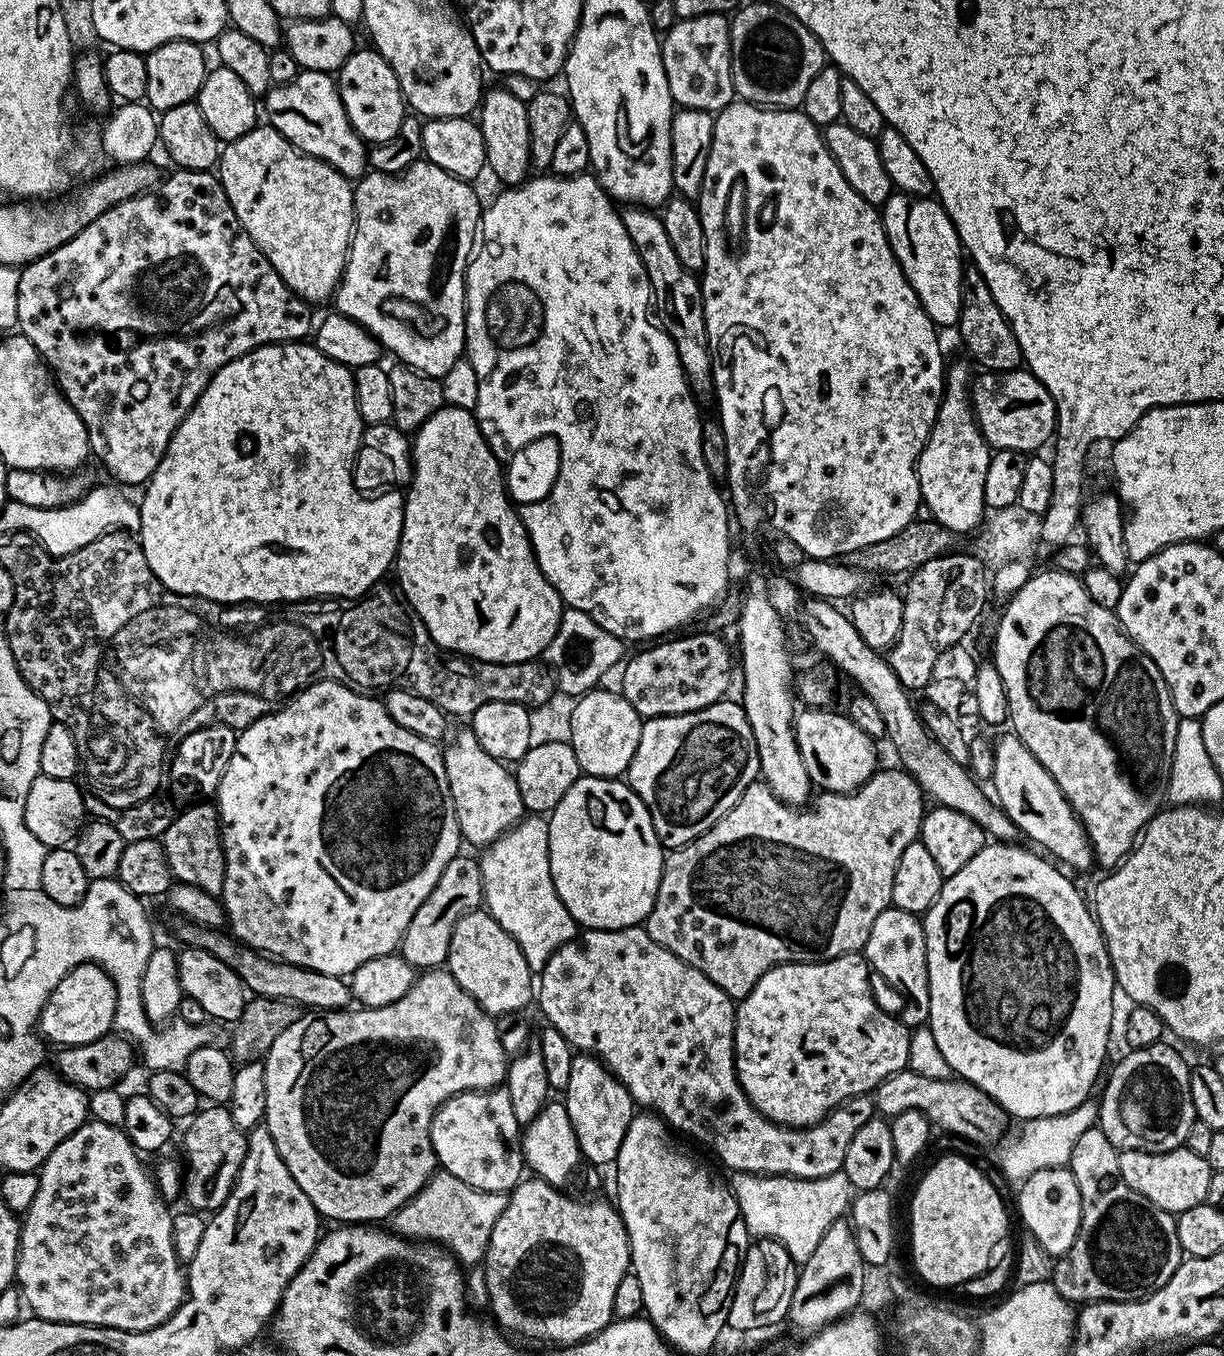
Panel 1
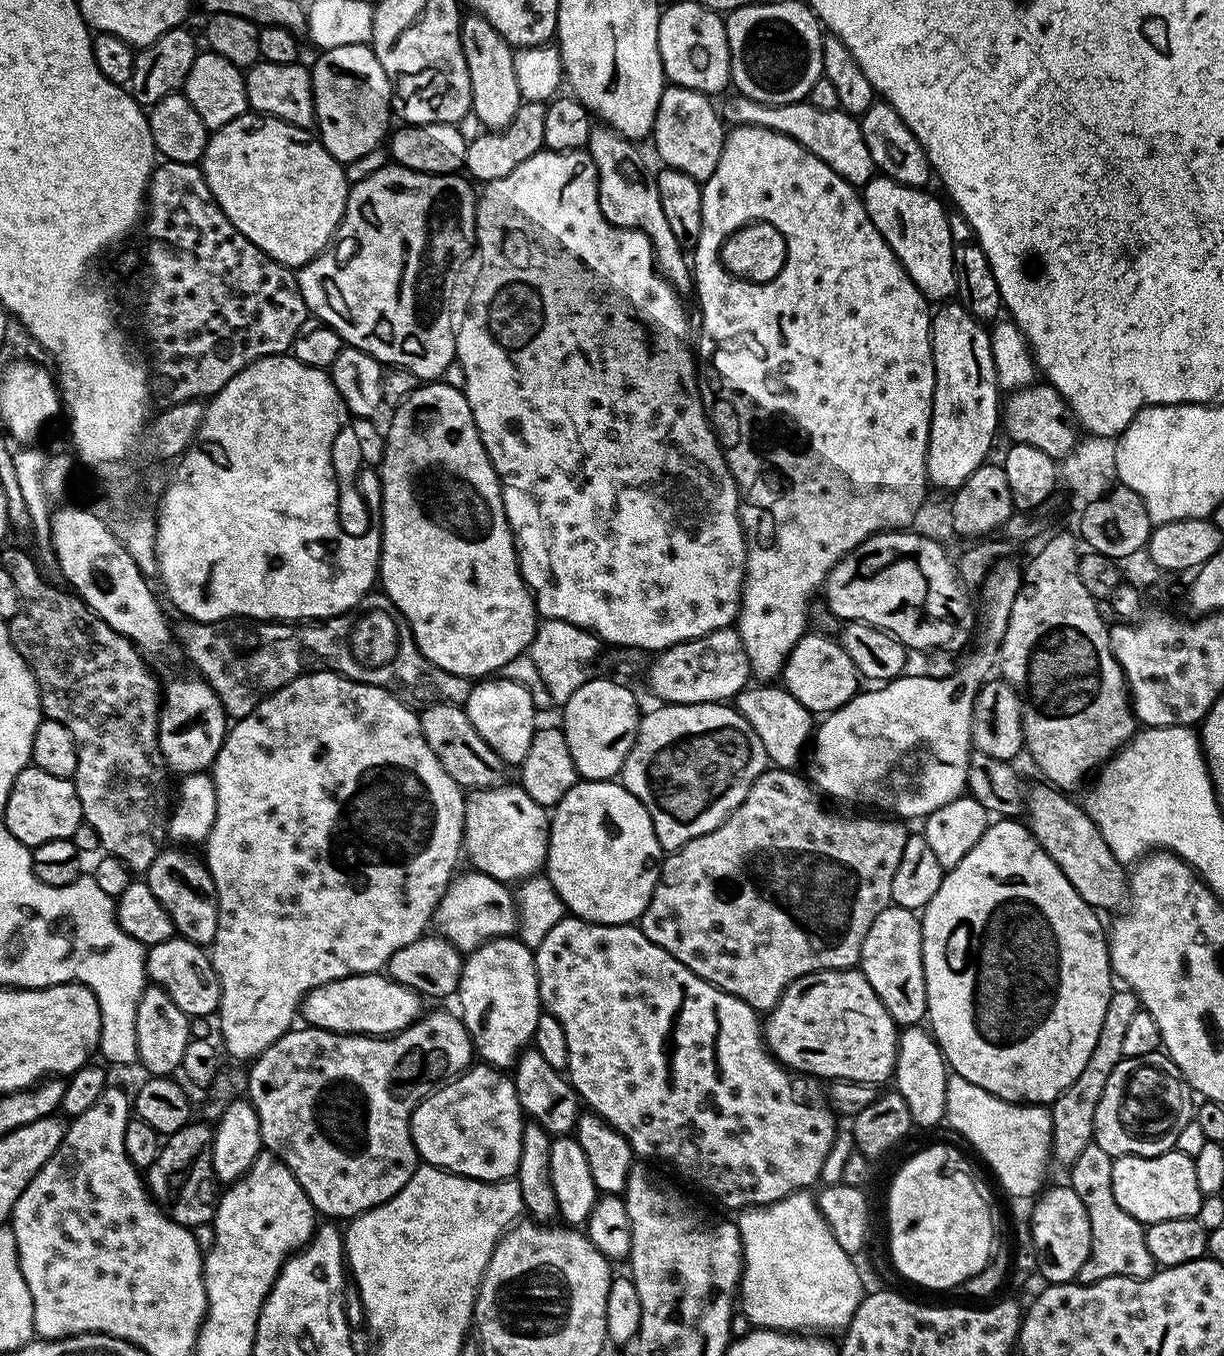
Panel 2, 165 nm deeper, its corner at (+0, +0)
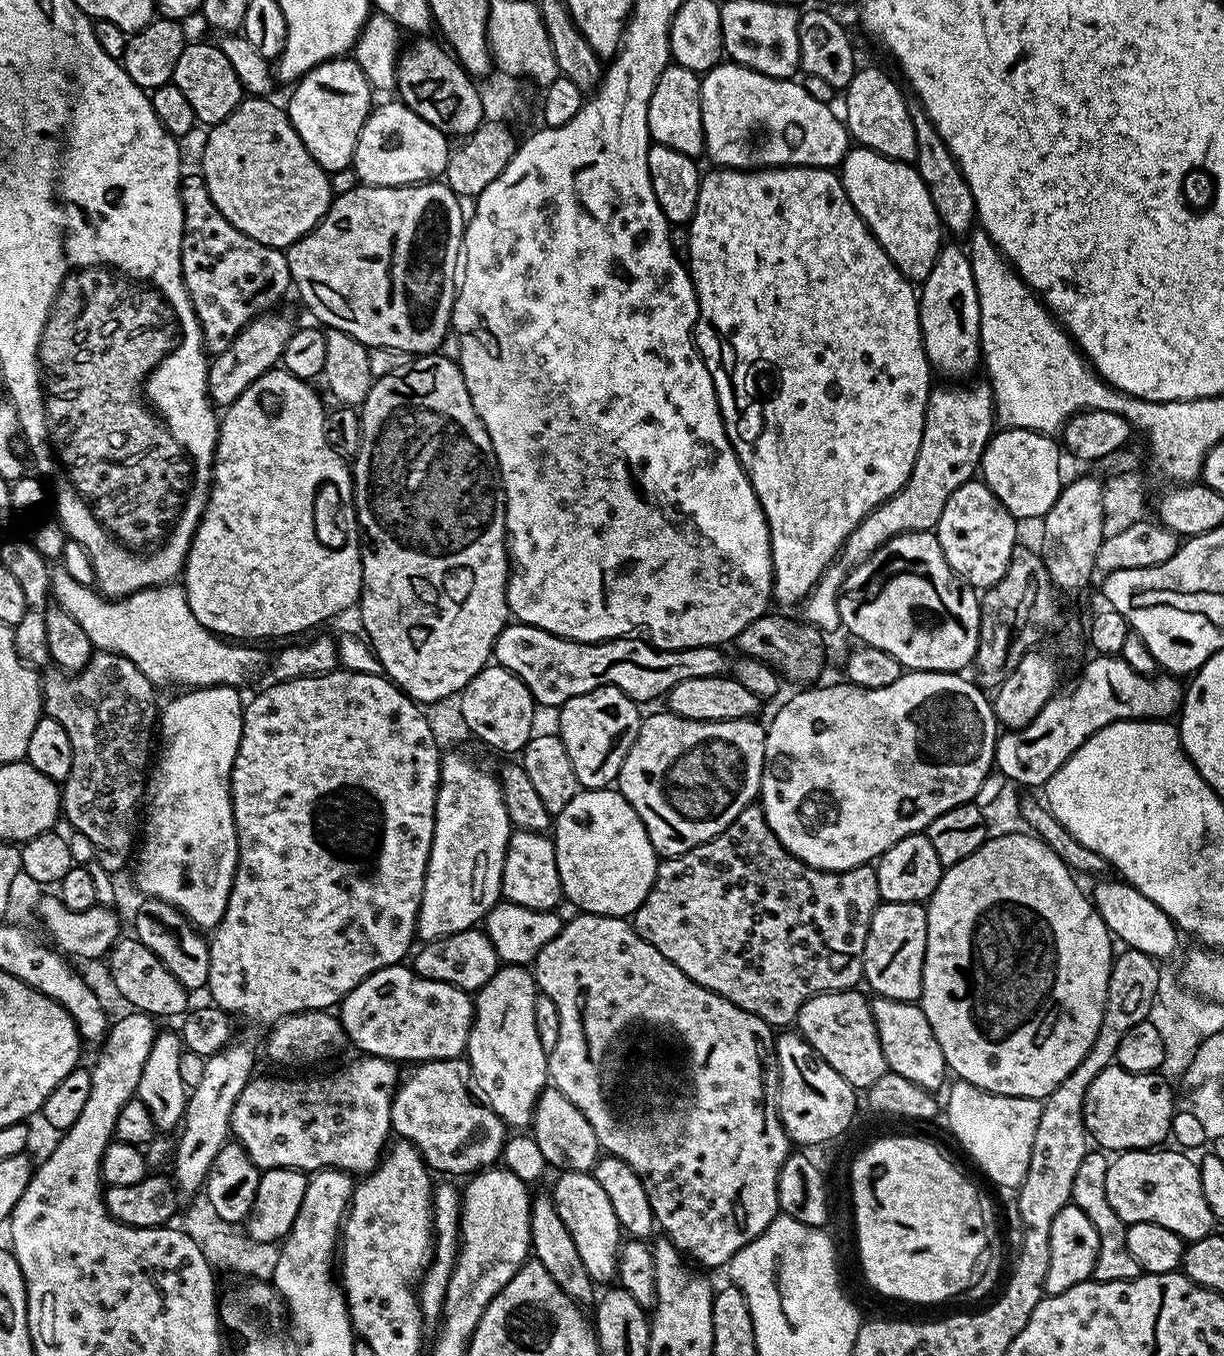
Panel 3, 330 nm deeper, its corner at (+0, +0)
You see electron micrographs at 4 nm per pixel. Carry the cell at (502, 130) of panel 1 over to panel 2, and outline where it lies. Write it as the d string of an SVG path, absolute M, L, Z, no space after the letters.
M468 14L460 22L460 41L462 54L466 58L466 66L470 74L470 90L472 91L471 115L477 116L488 130L505 128L518 114L518 106L522 103L518 90L518 78L514 74L514 49L512 45L486 22L479 14Z

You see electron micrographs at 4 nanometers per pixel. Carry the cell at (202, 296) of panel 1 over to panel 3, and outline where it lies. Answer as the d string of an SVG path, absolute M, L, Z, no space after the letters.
M185 175L180 181L184 211L182 274L190 302L200 319L204 346L209 353L226 350L241 330L257 316L275 309L293 287L288 257L238 230L218 210L203 175Z

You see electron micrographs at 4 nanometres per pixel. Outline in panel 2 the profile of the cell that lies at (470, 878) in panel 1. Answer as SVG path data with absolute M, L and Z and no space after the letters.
M467 870L455 877L436 907L434 928L462 954L481 948L487 940L512 936L518 928L516 902L509 885L490 878L484 872Z

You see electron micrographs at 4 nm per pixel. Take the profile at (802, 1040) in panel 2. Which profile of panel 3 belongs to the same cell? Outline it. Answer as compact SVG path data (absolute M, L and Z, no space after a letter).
M860 990L823 992L811 996L798 1010L794 1024L799 1035L808 1041L810 1047L829 1066L838 1070L838 1074L842 1074L842 1078L846 1078L853 1088L868 1089L888 1071L878 1038L876 1018L872 1014L872 1005L869 997L864 997Z

